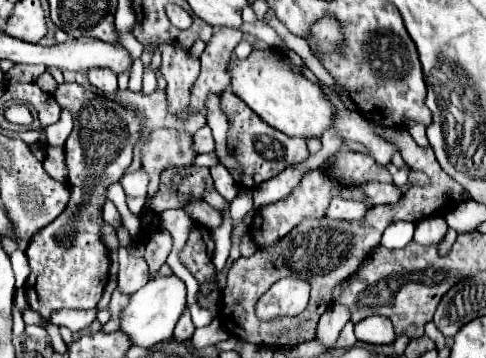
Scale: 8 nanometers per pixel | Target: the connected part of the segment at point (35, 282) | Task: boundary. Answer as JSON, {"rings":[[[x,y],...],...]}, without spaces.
{"rings":[[[60,84],[54,98],[60,108],[68,110],[74,118],[74,128],[64,144],[70,200],[62,216],[42,228],[26,250],[32,268],[26,282],[26,300],[46,324],[50,324],[50,316],[56,310],[96,308],[102,298],[110,266],[108,248],[104,248],[104,240],[100,240],[102,206],[106,202],[108,186],[118,182],[130,166],[132,148],[142,138],[146,122],[136,112],[98,96],[80,84]]]}

